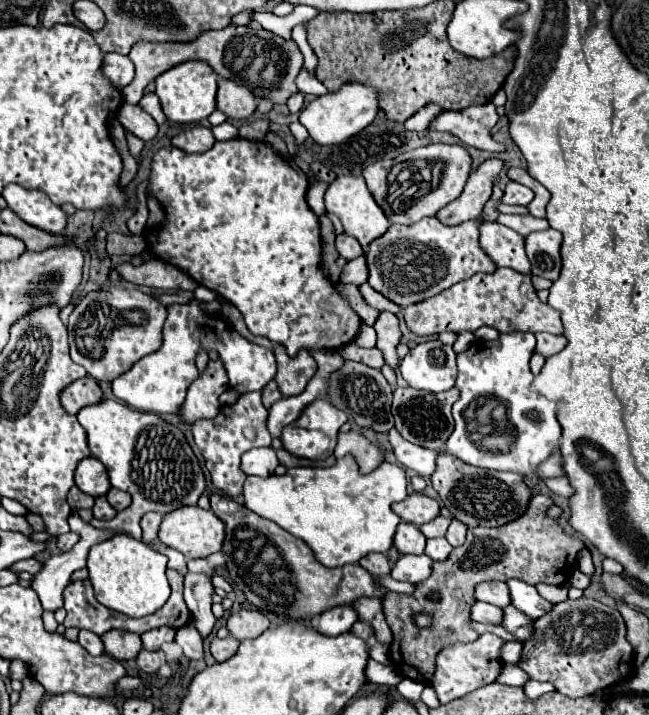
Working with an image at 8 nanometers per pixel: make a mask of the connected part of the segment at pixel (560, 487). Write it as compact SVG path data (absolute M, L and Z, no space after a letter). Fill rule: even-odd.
M561 476L561 478L545 478L543 480L545 484L547 484L547 488L551 490L551 492L555 492L555 494L559 494L559 496L569 496L571 494L571 488L569 488L569 482L567 482L567 478L565 476Z

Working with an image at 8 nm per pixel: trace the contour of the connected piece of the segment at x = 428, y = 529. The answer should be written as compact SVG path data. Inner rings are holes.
M437 516L435 520L431 520L431 522L427 522L427 524L421 524L419 530L421 530L421 534L423 534L425 538L439 538L439 536L445 536L449 522L451 522L451 518L441 518L441 516Z

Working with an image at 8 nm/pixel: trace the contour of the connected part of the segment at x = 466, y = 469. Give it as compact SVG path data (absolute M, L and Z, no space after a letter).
M441 452L437 456L437 470L431 476L431 484L435 492L441 496L443 506L451 512L453 518L467 524L469 528L475 526L503 526L527 508L527 502L531 498L529 486L523 482L521 474L511 472L495 472L485 468L467 466L463 460Z

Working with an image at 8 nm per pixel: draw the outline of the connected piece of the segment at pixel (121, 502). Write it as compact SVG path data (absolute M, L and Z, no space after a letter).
M111 488L111 490L107 492L107 500L109 500L109 504L111 504L115 510L123 510L123 508L127 508L127 506L131 504L131 496L129 496L127 492L115 490L115 488Z

